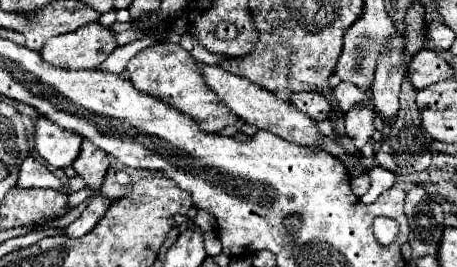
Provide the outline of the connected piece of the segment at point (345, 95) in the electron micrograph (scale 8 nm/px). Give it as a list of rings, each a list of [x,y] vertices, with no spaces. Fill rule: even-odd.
[[[341,82],[334,88],[334,95],[340,105],[342,113],[346,113],[352,105],[367,99],[372,94],[372,85],[368,91],[362,91],[350,82]]]

